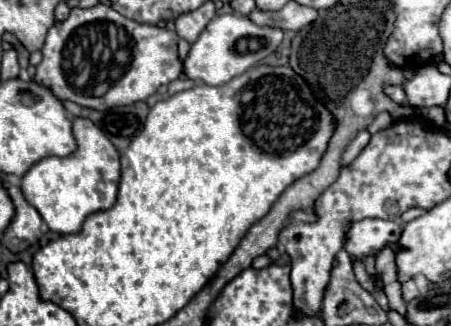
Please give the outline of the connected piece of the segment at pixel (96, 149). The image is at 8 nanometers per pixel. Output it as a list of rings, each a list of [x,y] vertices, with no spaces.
[[[87,118],[73,120],[73,134],[77,140],[77,152],[67,158],[49,156],[39,160],[25,176],[21,184],[21,192],[25,200],[37,208],[49,230],[57,234],[77,234],[83,226],[83,220],[99,210],[107,210],[117,200],[121,164],[119,152],[99,132],[99,128]]]

